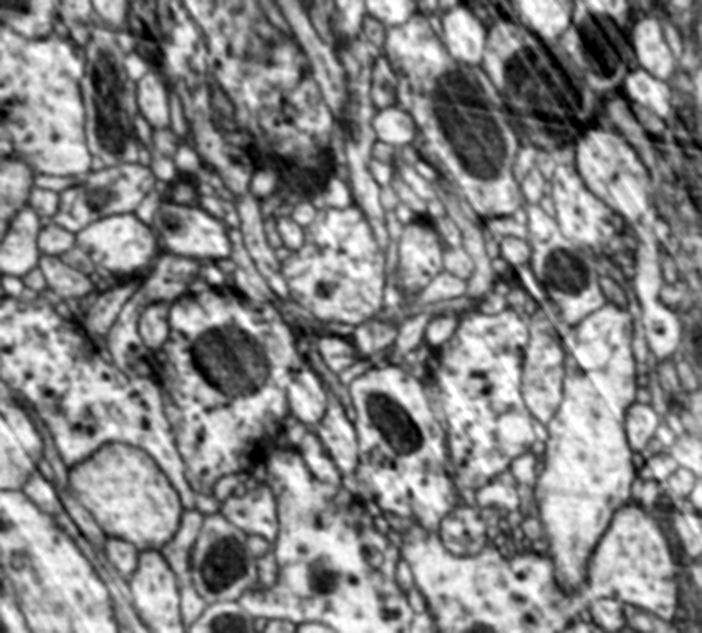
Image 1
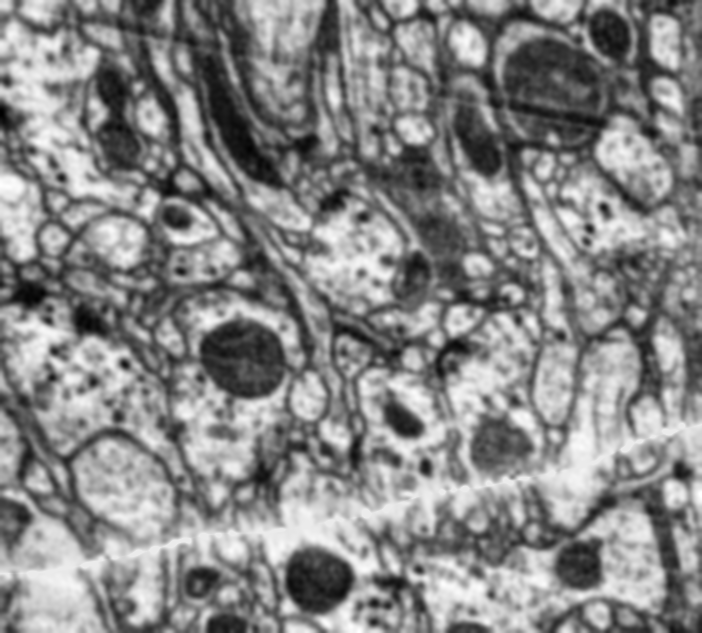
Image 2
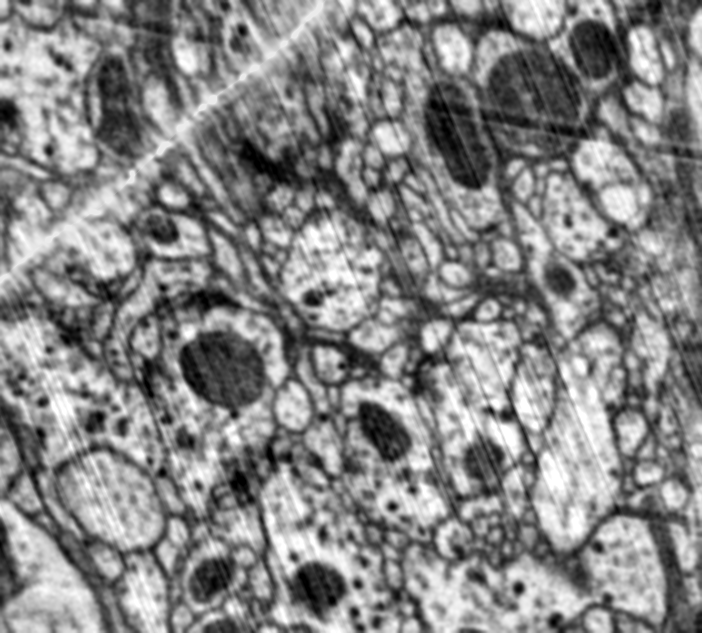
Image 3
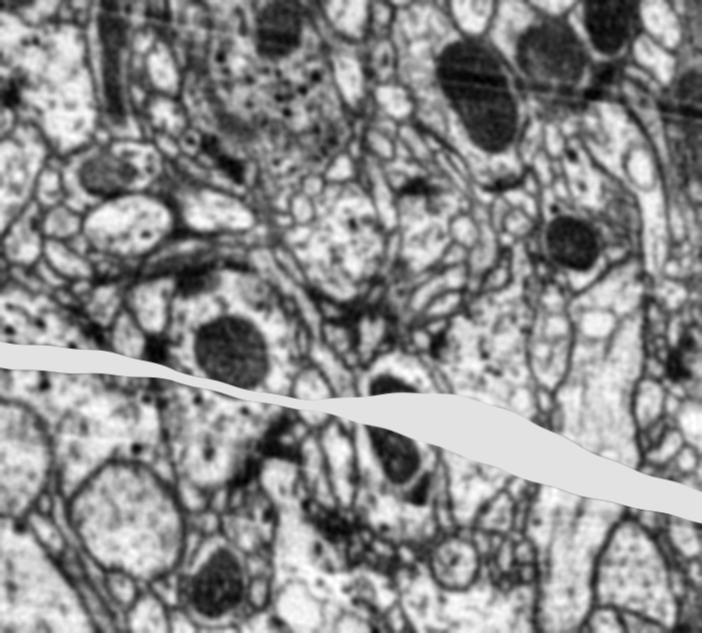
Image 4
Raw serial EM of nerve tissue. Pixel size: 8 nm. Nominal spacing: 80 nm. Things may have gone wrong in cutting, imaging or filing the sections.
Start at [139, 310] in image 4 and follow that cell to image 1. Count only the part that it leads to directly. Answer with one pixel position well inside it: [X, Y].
[152, 324]

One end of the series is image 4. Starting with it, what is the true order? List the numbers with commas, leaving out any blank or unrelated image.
4, 1, 3, 2

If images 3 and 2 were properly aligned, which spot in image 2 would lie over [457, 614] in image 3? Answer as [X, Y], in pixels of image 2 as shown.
[456, 608]

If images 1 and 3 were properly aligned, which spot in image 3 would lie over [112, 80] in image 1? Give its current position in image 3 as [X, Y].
[121, 72]

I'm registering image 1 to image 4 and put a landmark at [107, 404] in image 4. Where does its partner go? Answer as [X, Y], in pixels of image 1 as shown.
[110, 393]

